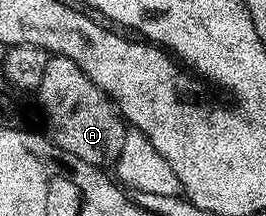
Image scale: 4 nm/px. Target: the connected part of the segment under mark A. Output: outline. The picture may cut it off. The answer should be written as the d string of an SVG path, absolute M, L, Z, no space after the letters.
M51 55L48 66L44 69L44 78L40 78L40 86L36 89L38 104L42 107L42 116L46 119L45 135L60 150L68 154L76 154L84 162L105 169L114 166L120 158L128 125L122 119L114 101L72 62L72 58Z

